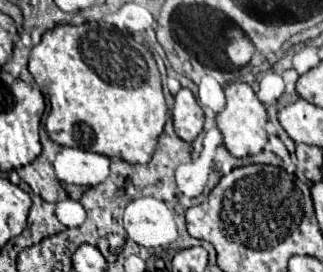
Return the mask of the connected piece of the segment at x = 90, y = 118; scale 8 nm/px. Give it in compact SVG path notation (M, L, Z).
M94 20L80 26L58 24L52 32L42 36L38 46L32 48L28 68L42 94L50 98L50 114L45 121L50 140L60 146L74 146L108 158L122 158L132 164L146 164L154 156L158 136L166 124L168 108L154 56L148 48L134 42L130 34L120 32L108 22Z

